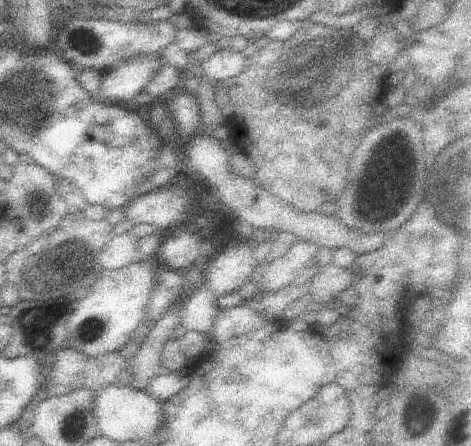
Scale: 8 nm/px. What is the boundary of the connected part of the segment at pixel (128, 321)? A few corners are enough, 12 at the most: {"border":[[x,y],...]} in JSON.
{"border":[[158,256],[104,269],[67,323],[89,358],[122,351],[147,319]]}

